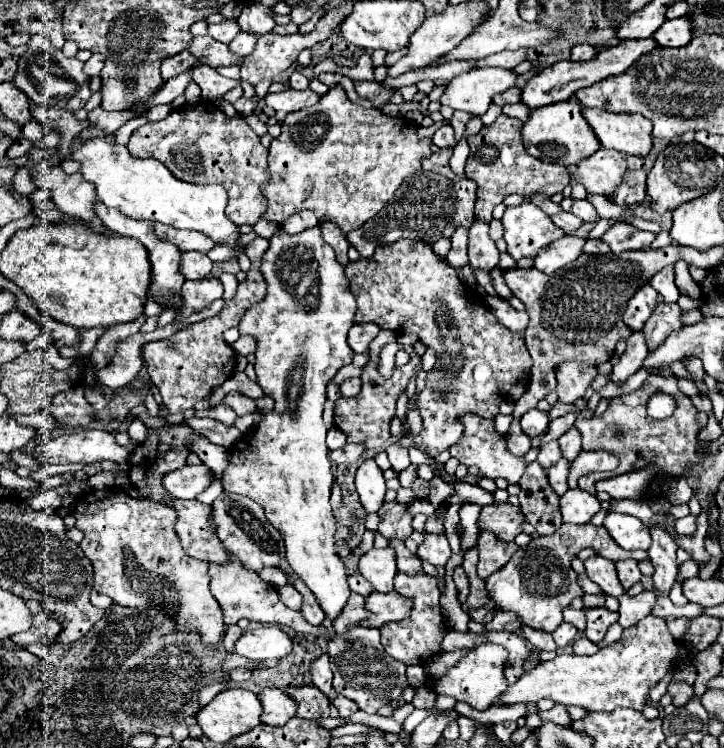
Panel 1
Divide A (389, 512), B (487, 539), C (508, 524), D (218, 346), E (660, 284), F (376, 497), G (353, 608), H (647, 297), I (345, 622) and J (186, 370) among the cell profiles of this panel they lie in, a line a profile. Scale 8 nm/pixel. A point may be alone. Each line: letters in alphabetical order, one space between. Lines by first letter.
A
B
C
D J
E
F
G I
H

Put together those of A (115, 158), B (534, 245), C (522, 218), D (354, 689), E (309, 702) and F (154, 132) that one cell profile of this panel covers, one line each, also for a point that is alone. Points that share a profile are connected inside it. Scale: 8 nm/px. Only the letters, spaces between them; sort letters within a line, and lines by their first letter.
A
B C
D
E
F

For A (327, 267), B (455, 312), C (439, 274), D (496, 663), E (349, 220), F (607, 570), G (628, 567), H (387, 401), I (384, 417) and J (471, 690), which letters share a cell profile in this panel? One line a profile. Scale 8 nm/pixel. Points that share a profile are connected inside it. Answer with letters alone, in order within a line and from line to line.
A
B C
D J
E
F
G
H I

